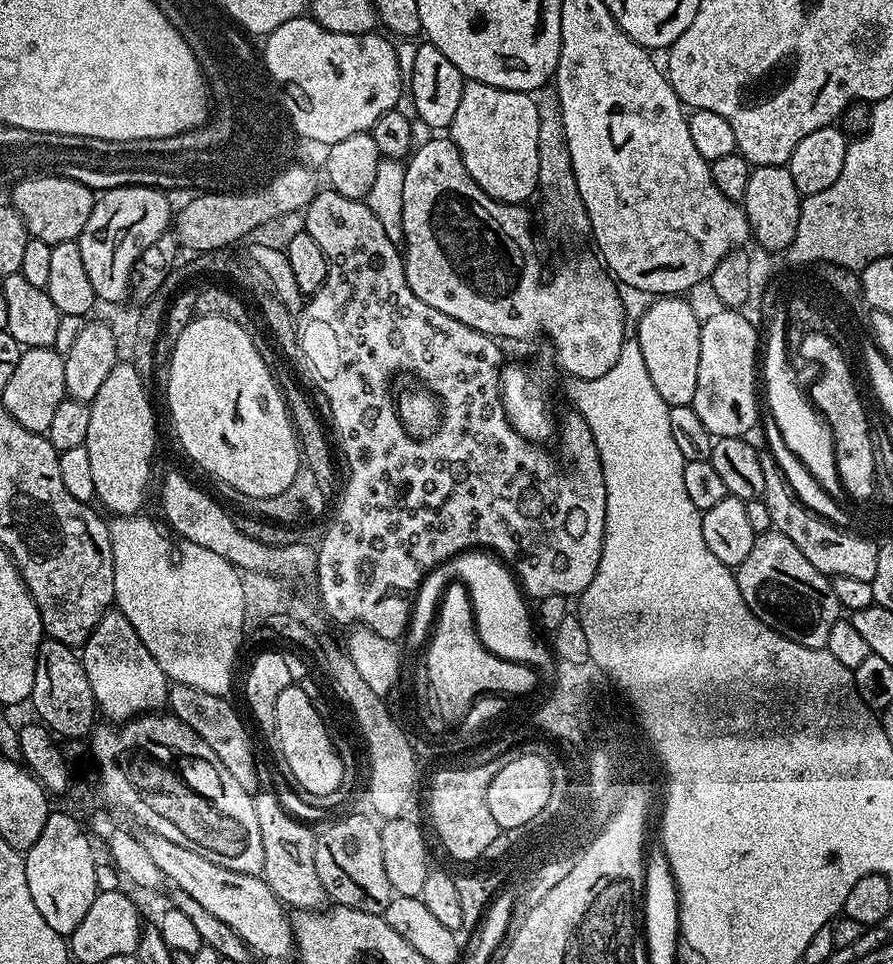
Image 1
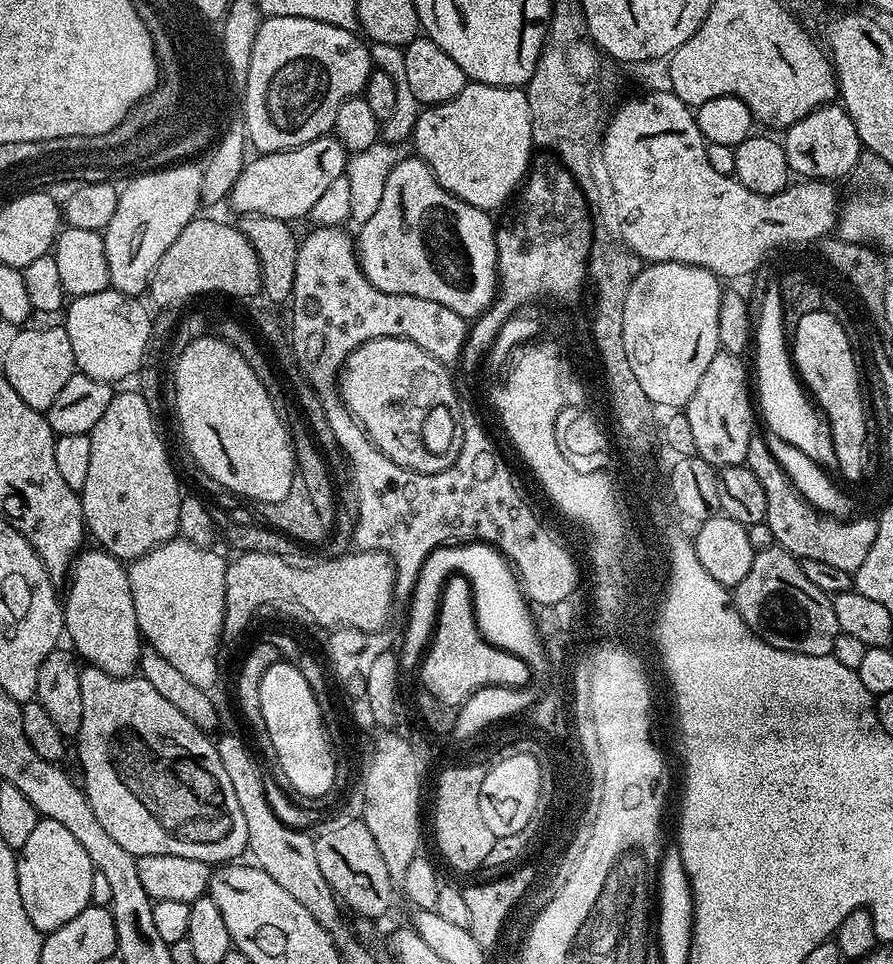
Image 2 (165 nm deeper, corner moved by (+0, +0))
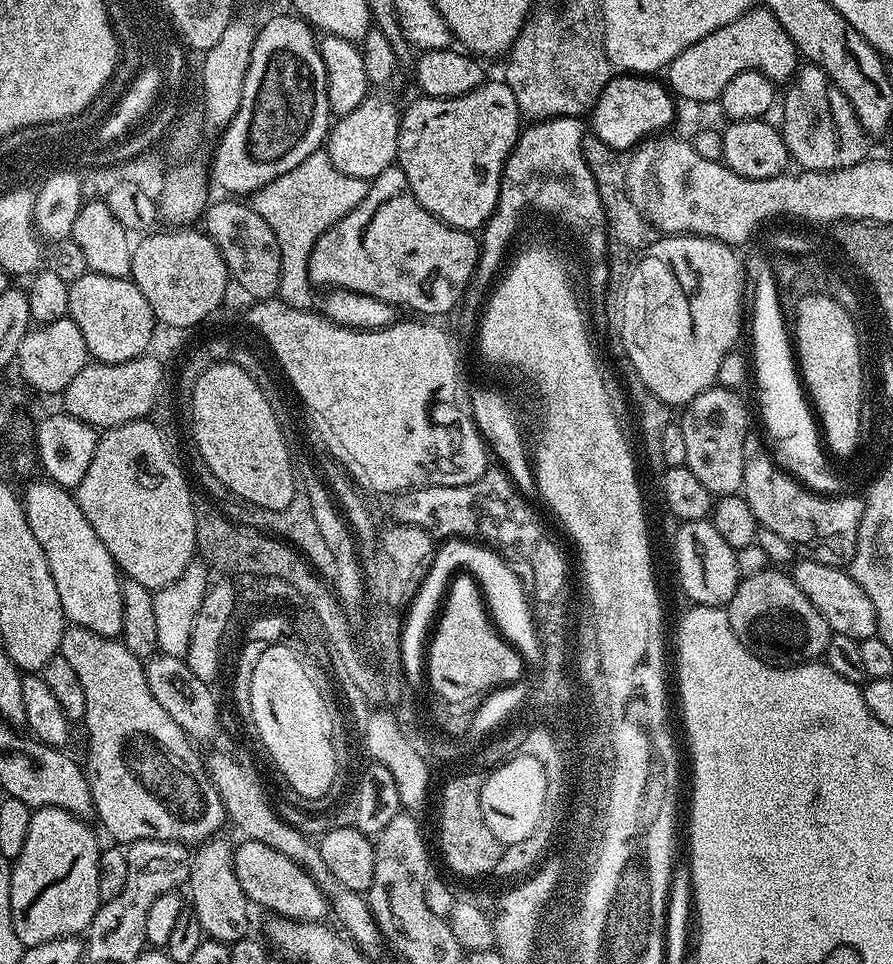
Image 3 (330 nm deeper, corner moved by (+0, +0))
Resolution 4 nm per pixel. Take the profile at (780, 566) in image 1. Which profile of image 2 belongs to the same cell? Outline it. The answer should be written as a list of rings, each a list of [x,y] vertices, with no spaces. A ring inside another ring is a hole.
[[[773,546],[753,555],[750,571],[734,589],[734,603],[742,622],[746,622],[748,629],[761,636],[770,646],[778,650],[790,650],[794,654],[832,655],[834,638],[841,632],[838,618],[834,618],[832,597],[807,580],[806,574],[802,574],[800,560],[791,556],[785,548]]]

